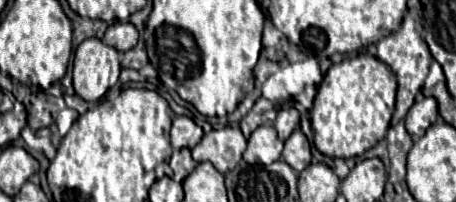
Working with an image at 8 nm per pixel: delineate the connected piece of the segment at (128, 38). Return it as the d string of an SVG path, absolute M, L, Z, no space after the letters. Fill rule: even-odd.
M114 23L106 29L102 41L124 53L138 43L138 31L132 23Z

